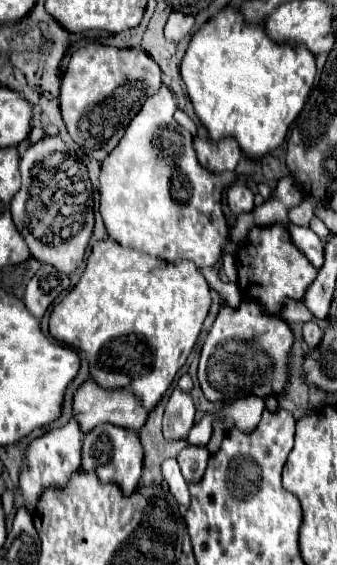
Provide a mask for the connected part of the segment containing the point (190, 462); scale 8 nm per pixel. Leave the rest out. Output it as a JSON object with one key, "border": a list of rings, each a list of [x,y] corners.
{"border":[[[188,445],[186,449],[182,449],[182,453],[178,455],[178,463],[180,463],[184,479],[188,483],[198,483],[198,479],[202,479],[204,471],[206,471],[208,459],[210,459],[210,455],[208,455],[206,447]]]}

